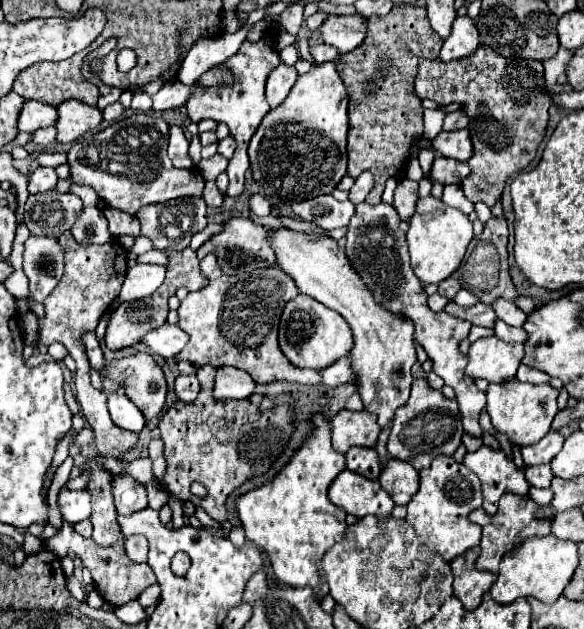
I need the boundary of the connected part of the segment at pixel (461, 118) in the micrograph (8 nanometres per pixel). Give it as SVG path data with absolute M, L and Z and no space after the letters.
M452 112L452 114L446 114L442 130L460 130L466 126L468 126L468 118L462 112Z

